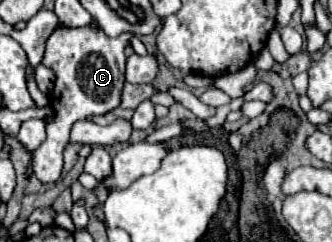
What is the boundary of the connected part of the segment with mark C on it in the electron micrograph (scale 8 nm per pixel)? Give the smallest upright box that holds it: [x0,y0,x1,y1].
[31,26,131,184]

